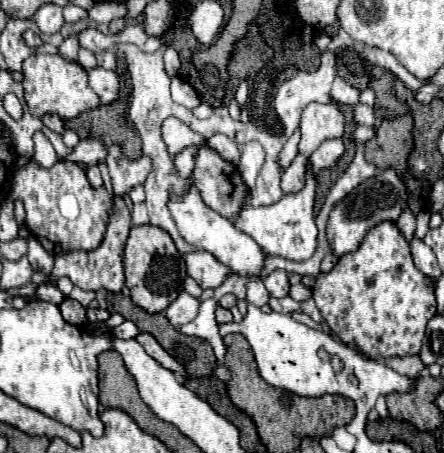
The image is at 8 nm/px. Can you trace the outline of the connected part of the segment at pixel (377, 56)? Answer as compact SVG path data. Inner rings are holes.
M366 48L362 53L362 57L368 64L372 66L382 66L386 70L390 70L394 76L398 76L412 92L418 92L424 84L428 84L428 80L418 80L416 76L412 76L402 64L396 62L396 58L390 52L384 52L380 48Z

